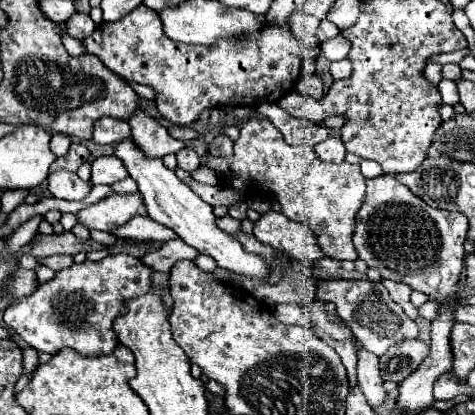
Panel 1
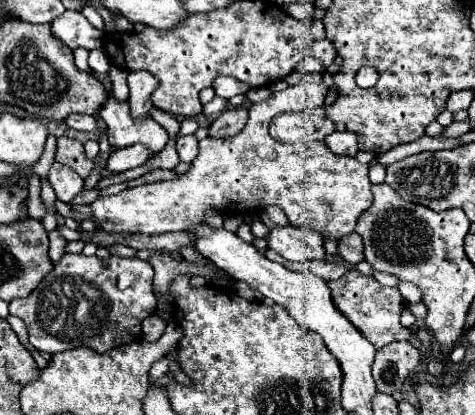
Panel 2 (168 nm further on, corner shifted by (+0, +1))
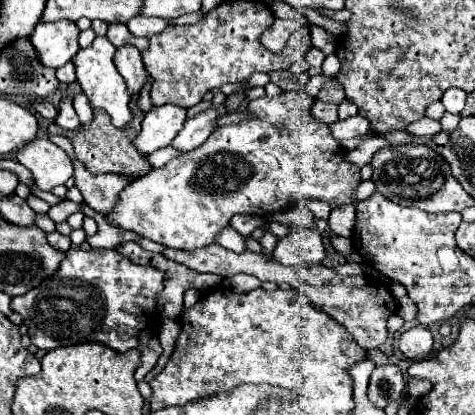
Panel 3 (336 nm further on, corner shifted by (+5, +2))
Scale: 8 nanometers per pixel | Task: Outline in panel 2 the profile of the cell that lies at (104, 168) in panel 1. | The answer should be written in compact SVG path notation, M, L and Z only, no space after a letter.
M133 144L127 148L119 148L115 150L109 160L107 160L107 168L113 172L125 172L131 168L137 168L141 164L145 164L145 160L151 156L151 150L143 144Z

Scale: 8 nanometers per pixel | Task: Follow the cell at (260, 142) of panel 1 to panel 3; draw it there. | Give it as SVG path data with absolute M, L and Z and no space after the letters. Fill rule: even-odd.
M282 91L276 97L262 97L248 103L248 117L236 125L218 127L206 143L190 153L182 153L160 169L152 169L148 175L130 183L116 199L114 209L106 215L106 221L114 227L128 229L140 237L148 237L156 243L174 249L200 249L214 243L214 237L228 221L238 213L266 217L276 211L284 211L290 205L306 203L308 199L326 201L332 209L352 205L356 189L360 185L360 167L346 161L346 151L334 141L330 131L294 131L288 111L310 109L314 99L306 91ZM278 125L288 127L288 131L278 133ZM312 139L312 141L310 141Z

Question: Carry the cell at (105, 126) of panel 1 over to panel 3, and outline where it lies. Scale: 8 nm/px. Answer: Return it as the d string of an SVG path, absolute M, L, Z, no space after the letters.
M48 101L34 103L34 109L36 109L42 117L46 117L46 119L50 119L50 121L54 121L54 119L58 117L58 109L56 109L52 103L48 103Z

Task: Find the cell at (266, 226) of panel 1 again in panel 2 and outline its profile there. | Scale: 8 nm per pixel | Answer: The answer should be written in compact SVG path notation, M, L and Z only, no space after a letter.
M283 226L273 228L269 232L269 248L293 262L309 262L309 260L323 260L323 236L311 228L303 226Z

